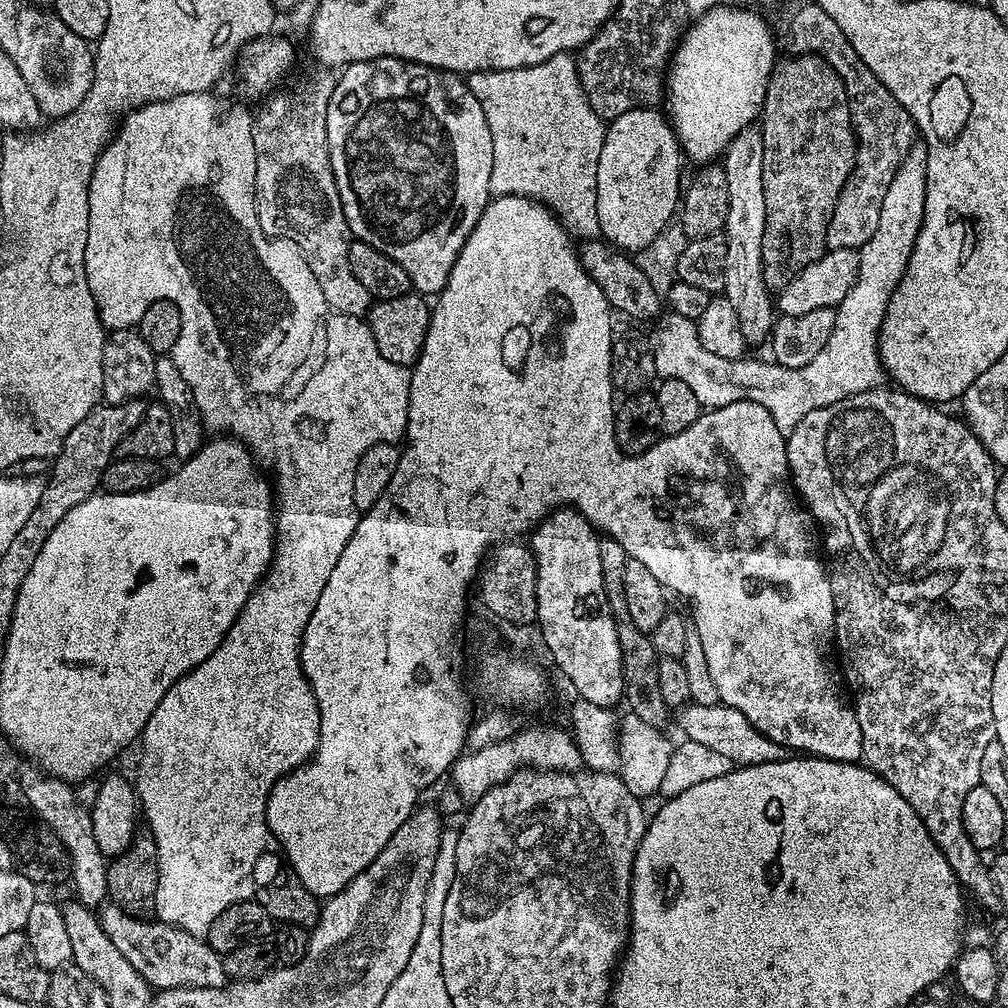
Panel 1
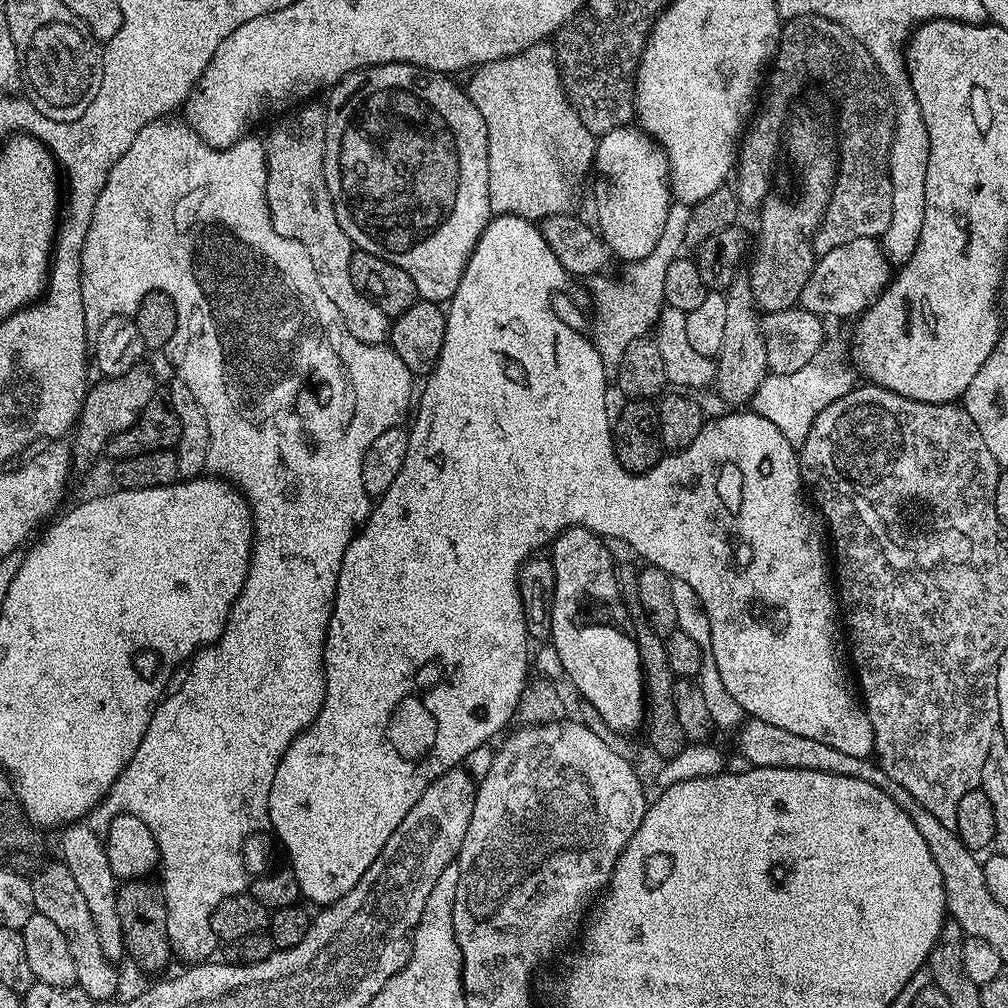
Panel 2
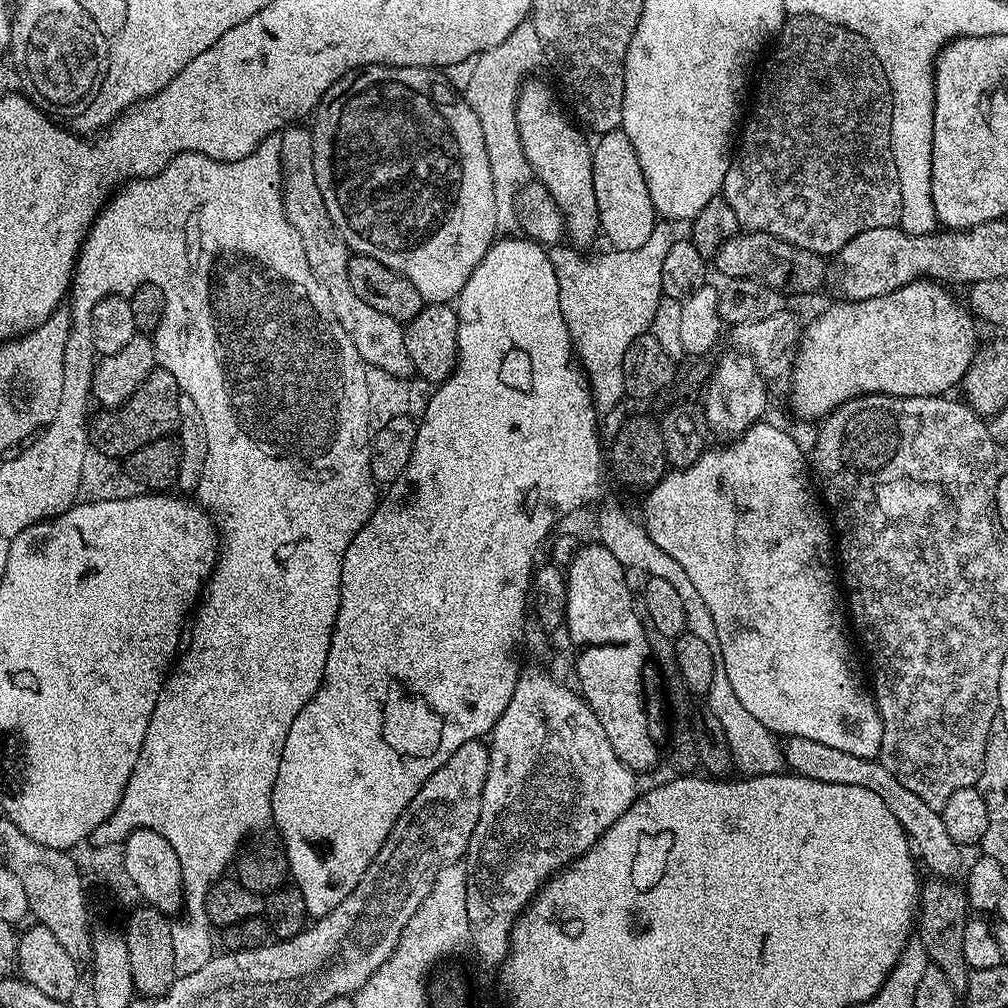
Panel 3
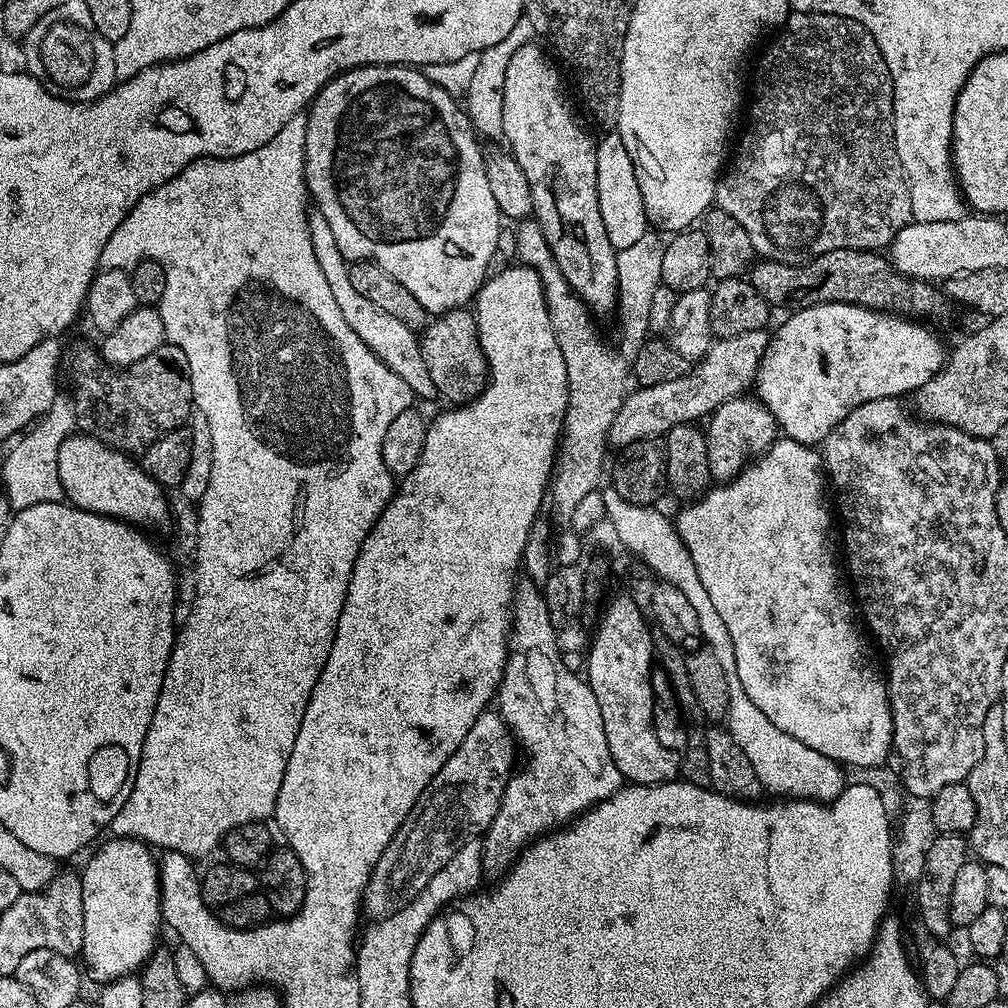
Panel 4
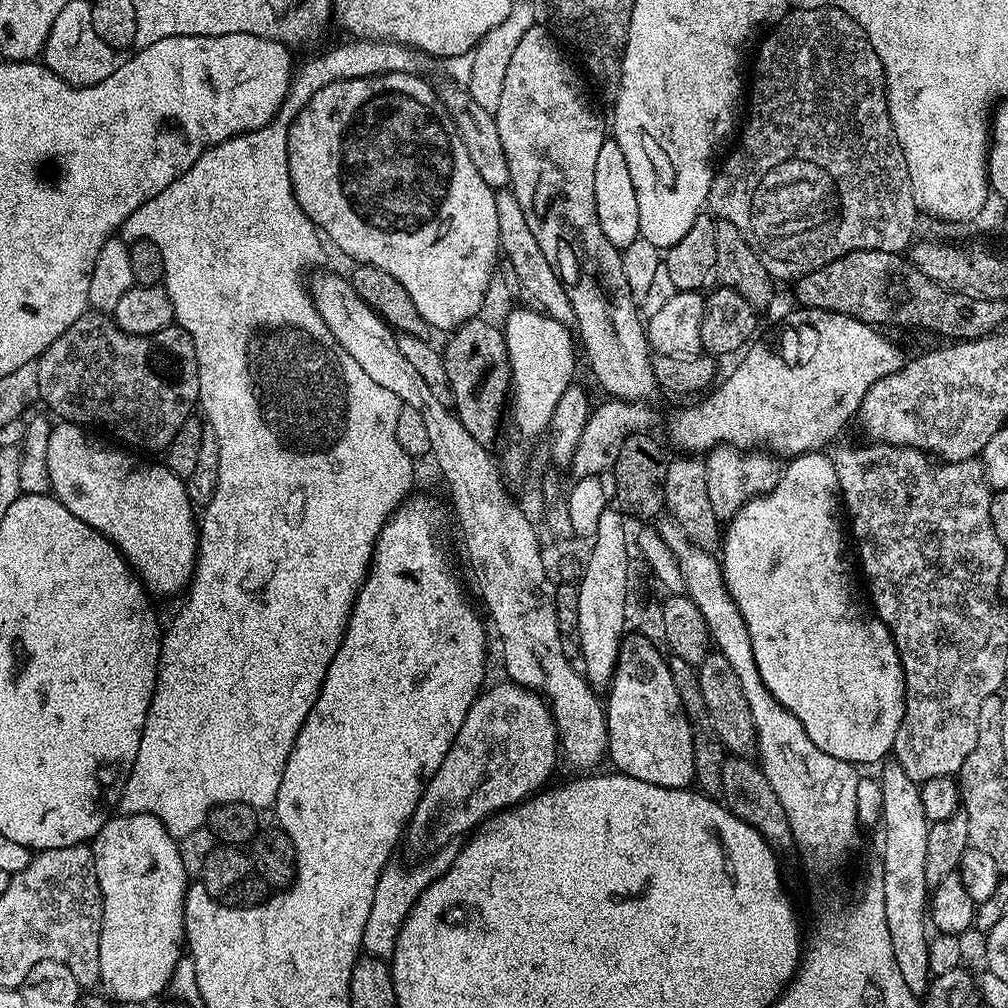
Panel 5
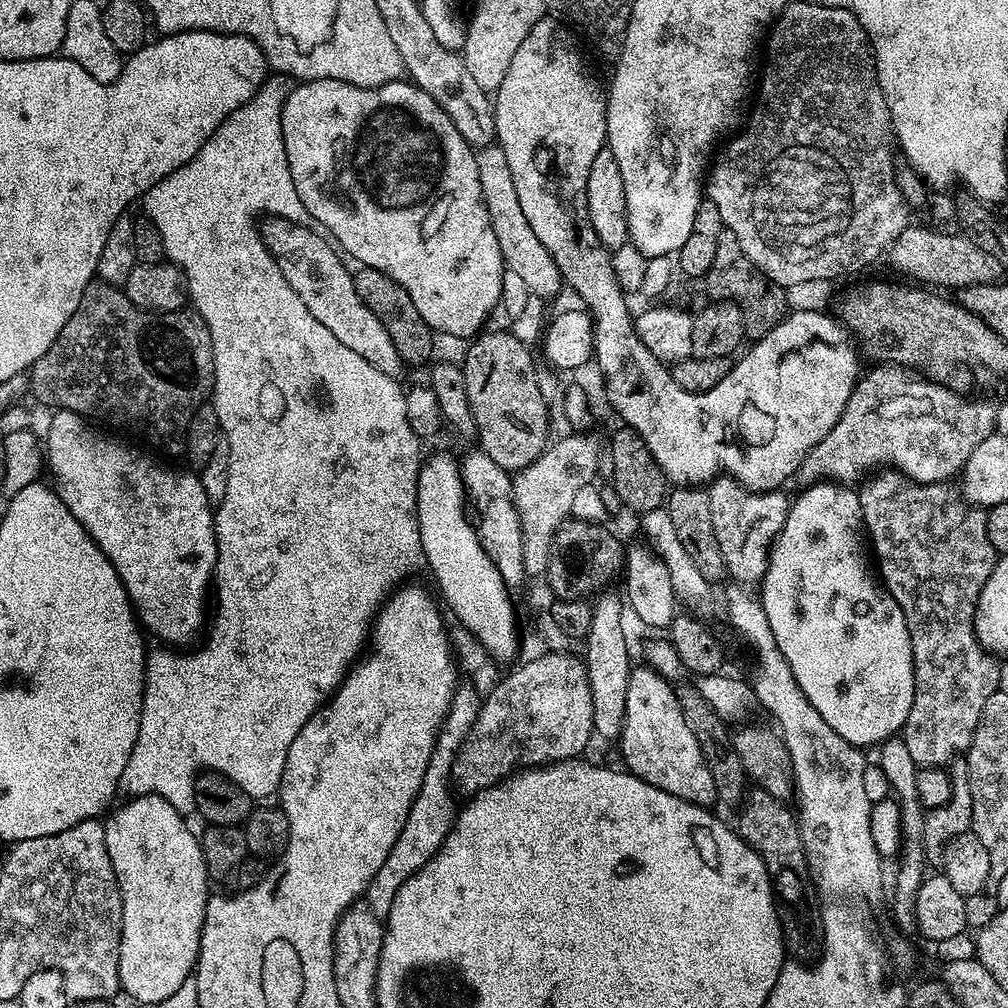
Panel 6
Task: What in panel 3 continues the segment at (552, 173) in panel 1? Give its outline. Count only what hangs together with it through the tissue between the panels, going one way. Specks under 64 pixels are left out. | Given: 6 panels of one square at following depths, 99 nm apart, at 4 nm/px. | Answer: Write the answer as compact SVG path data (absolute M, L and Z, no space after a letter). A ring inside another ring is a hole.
M530 20L519 24L506 41L479 54L476 71L468 88L462 92L467 104L474 110L482 126L486 142L487 160L490 162L491 180L494 182L495 226L497 235L513 237L519 231L516 214L516 195L531 181L529 160L522 150L516 122L516 102L524 81L540 64L543 65L544 47Z

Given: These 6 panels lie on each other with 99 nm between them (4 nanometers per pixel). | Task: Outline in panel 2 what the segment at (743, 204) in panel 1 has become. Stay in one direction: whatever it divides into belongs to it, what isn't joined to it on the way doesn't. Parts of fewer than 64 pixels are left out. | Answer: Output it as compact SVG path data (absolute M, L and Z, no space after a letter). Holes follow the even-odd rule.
M737 278L732 281L726 290L726 327L722 333L722 346L719 356L715 357L716 378L714 388L720 391L720 396L728 406L744 406L752 399L758 386L763 382L765 376L769 375L768 359L766 358L766 346L764 342L764 331L760 329L761 317L754 298L750 294L750 286L747 279Z

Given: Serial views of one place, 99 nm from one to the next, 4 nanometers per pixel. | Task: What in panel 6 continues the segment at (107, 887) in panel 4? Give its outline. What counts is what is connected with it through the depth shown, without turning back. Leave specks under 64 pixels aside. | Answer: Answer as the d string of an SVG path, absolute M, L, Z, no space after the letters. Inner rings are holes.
M134 796L123 802L125 804L116 813L113 811L103 821L106 854L110 854L110 866L114 866L122 898L118 950L120 987L123 995L128 995L140 1004L159 1006L166 998L170 998L170 994L174 994L174 990L178 990L178 986L182 986L182 982L186 982L195 973L204 911L210 895L210 877L204 861L204 849L200 847L200 836L188 829L185 817L178 810L174 810L174 806L166 802L166 798Z

